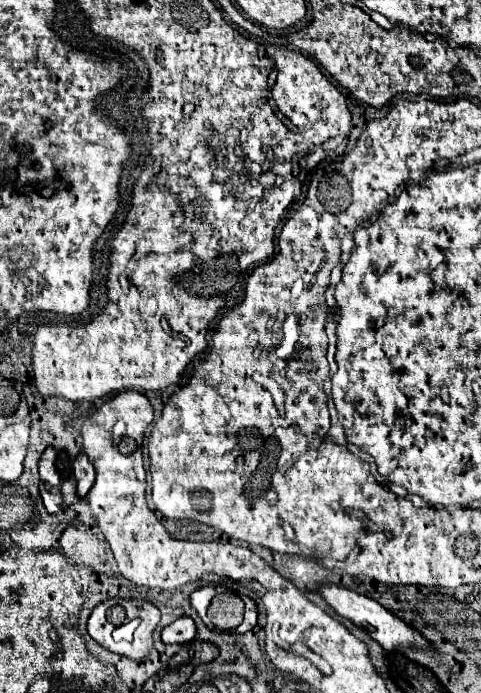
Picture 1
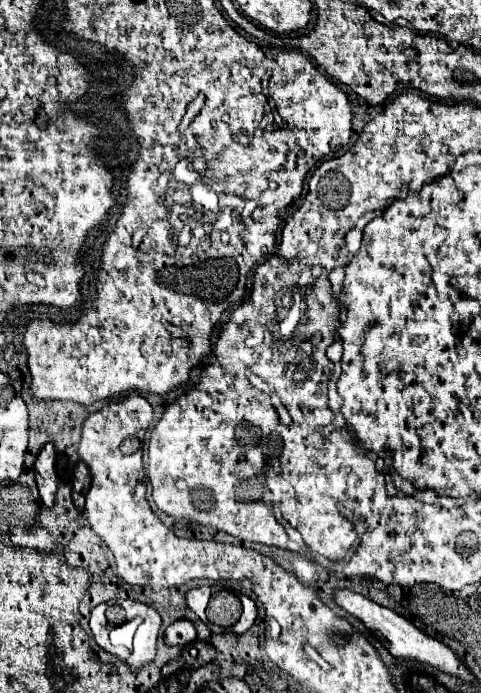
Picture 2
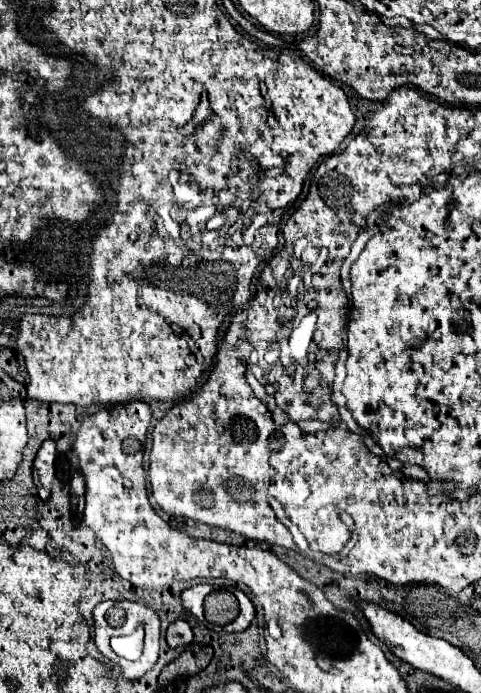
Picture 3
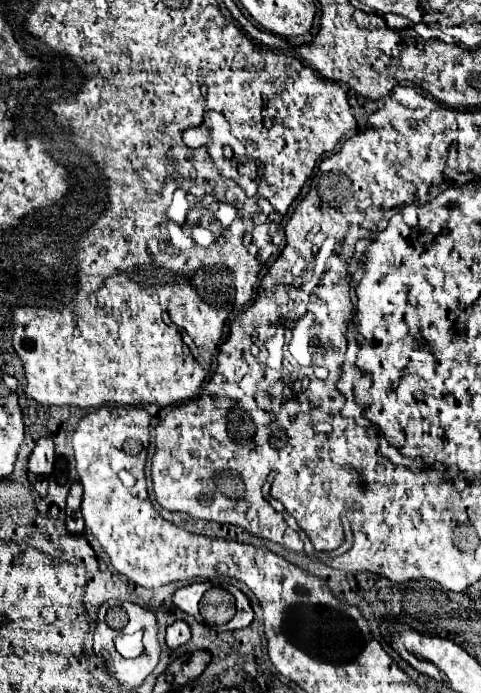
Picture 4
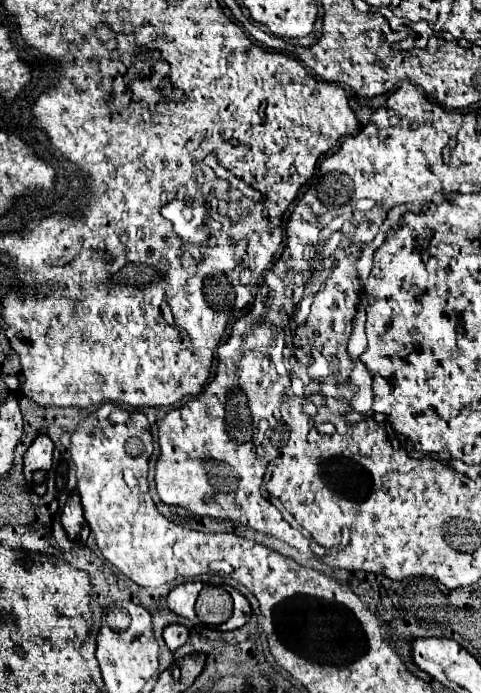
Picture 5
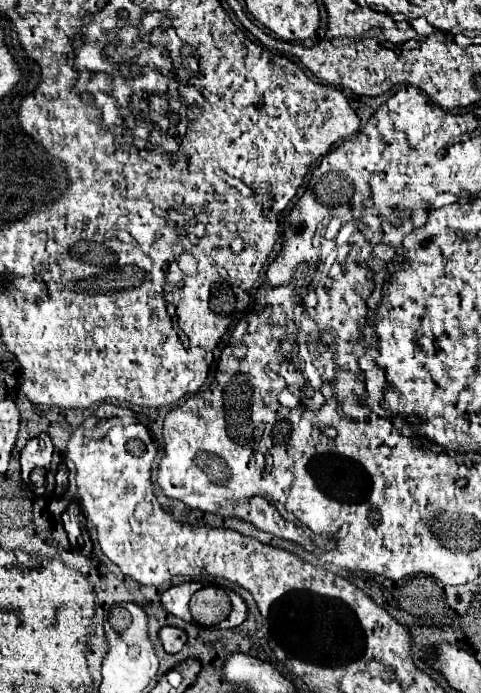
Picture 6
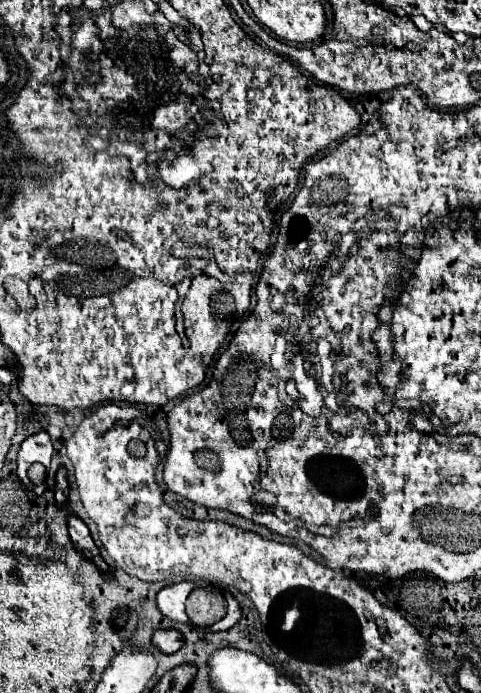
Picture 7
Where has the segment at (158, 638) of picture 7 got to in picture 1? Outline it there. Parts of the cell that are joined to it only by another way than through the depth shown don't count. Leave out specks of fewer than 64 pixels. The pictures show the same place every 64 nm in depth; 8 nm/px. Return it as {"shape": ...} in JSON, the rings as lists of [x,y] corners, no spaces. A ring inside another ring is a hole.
{"shape":[[[188,616],[178,618],[170,626],[162,630],[162,642],[164,644],[188,644],[196,638],[196,626],[194,620]]]}

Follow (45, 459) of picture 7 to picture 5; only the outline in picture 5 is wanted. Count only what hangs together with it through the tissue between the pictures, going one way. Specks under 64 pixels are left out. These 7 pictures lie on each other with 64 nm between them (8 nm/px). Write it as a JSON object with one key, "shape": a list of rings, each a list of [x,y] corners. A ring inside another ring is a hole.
{"shape":[[[40,434],[32,442],[32,446],[24,454],[24,476],[28,482],[32,480],[32,474],[36,470],[50,470],[52,452],[54,452],[54,444],[46,434]]]}

